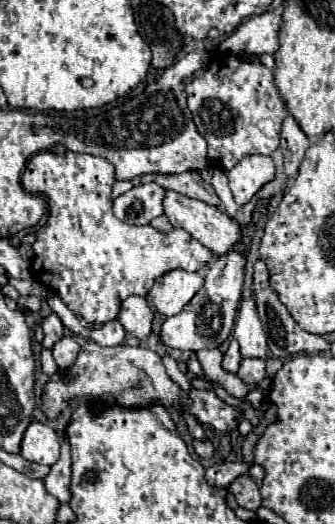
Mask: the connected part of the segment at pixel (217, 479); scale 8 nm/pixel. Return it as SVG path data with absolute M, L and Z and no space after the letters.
M218 463L212 465L210 469L206 469L206 481L218 489L228 487L236 477L246 475L248 473L248 465L246 463Z

